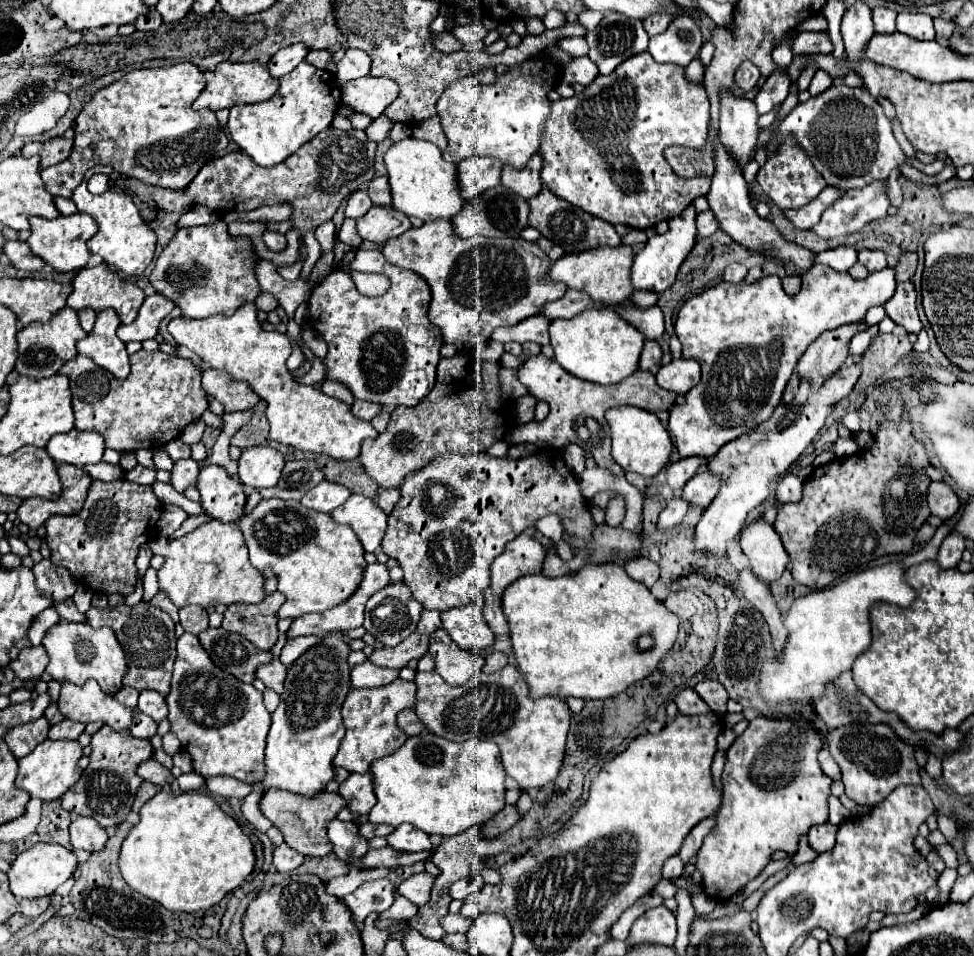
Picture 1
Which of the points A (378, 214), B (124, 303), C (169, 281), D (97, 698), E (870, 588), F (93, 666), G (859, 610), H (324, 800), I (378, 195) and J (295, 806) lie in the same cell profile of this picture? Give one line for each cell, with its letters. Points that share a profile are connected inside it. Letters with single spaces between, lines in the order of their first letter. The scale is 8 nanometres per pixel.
A
B
C
D
E G
F
H J
I

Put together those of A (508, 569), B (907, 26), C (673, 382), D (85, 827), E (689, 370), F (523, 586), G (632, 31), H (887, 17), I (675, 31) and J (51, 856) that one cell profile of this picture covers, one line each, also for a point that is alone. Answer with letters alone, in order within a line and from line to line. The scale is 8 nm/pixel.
A
B
C E
D
F
G
H
I
J

